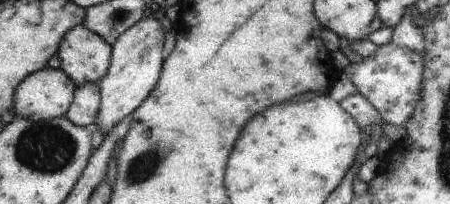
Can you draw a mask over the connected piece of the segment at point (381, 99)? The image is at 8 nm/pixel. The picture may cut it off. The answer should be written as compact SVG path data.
M390 41L377 45L373 55L357 63L349 63L343 69L345 77L351 79L357 92L360 92L379 113L378 117L393 127L401 127L406 119L411 117L420 92L421 72L422 63L419 55Z

